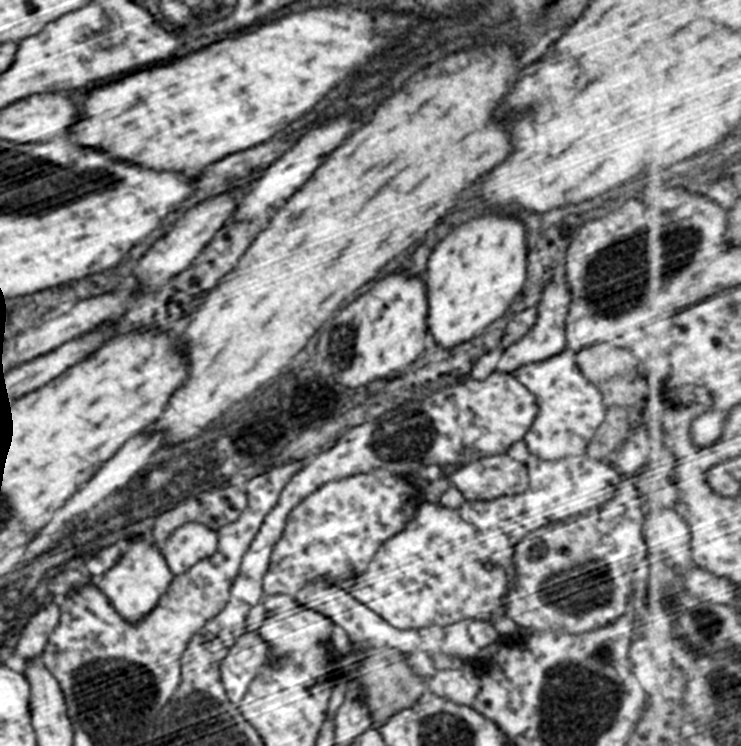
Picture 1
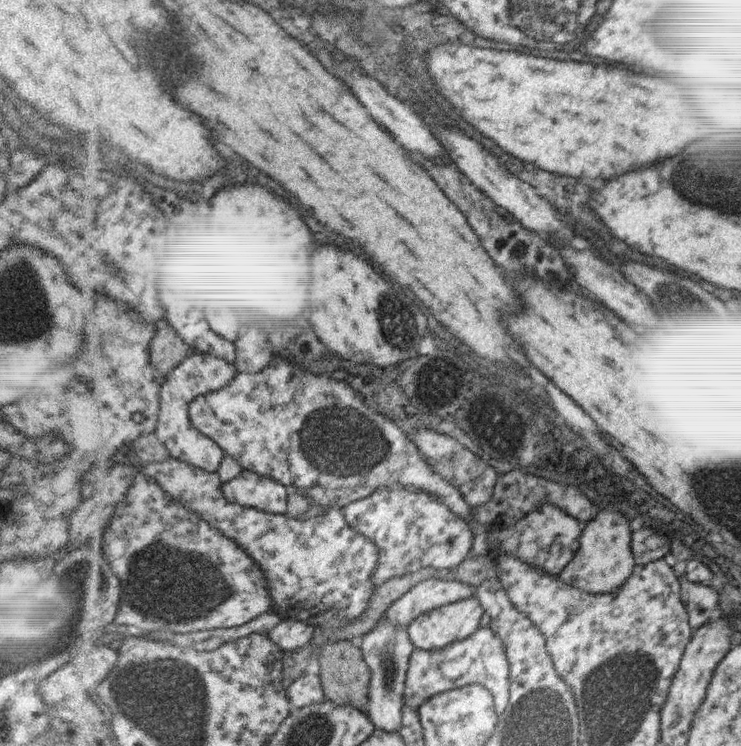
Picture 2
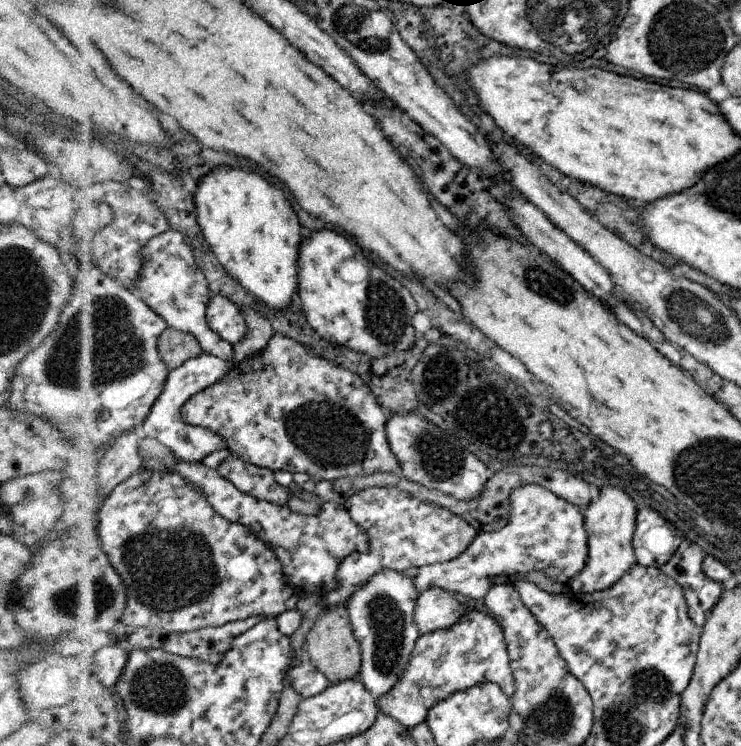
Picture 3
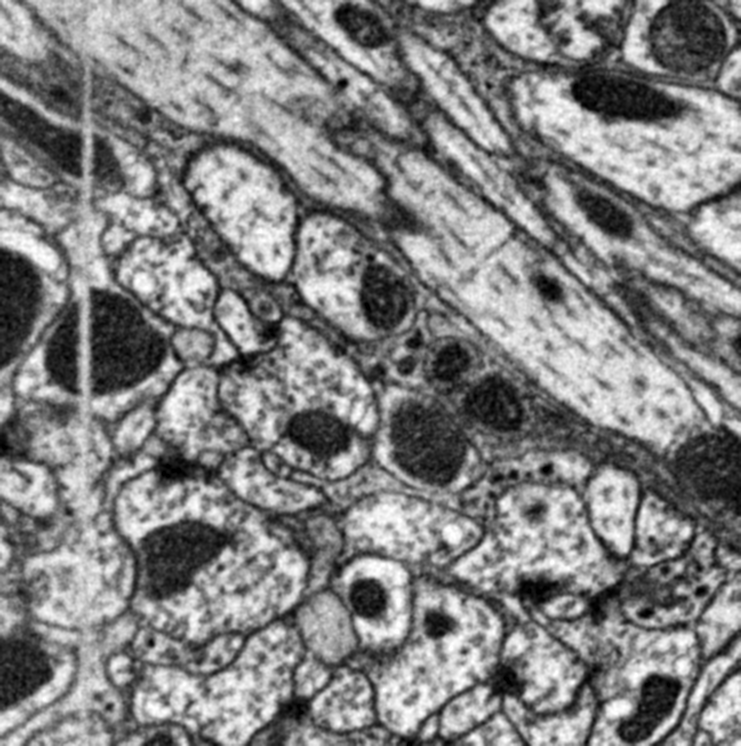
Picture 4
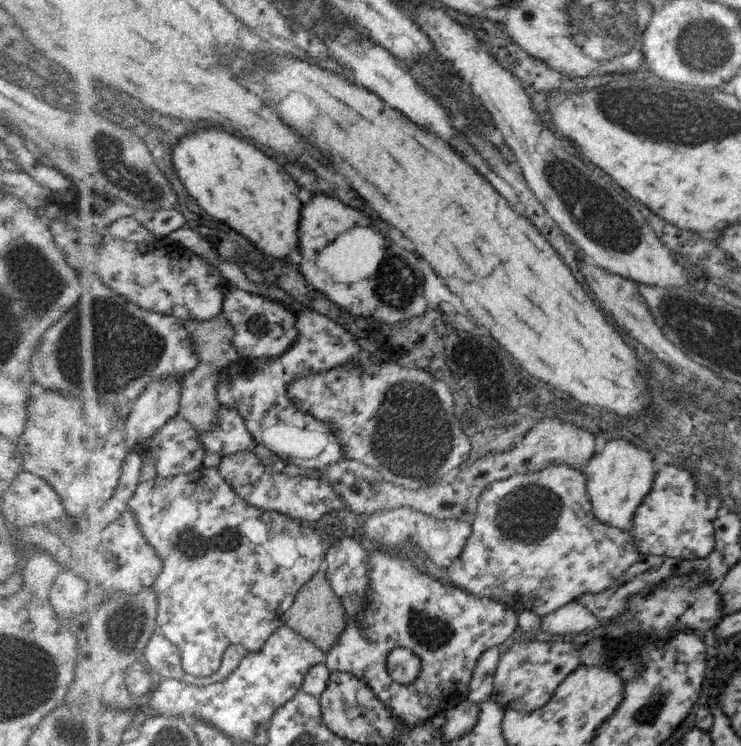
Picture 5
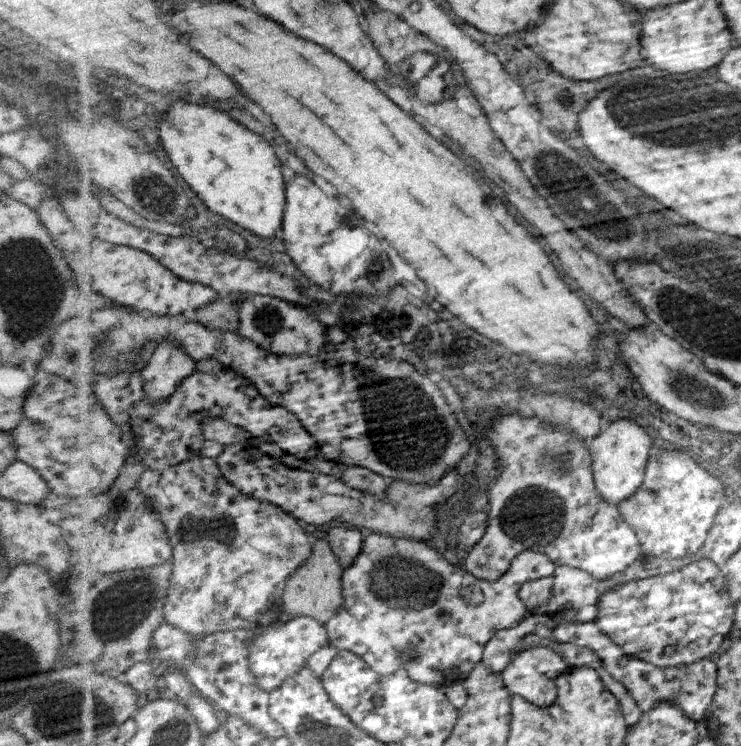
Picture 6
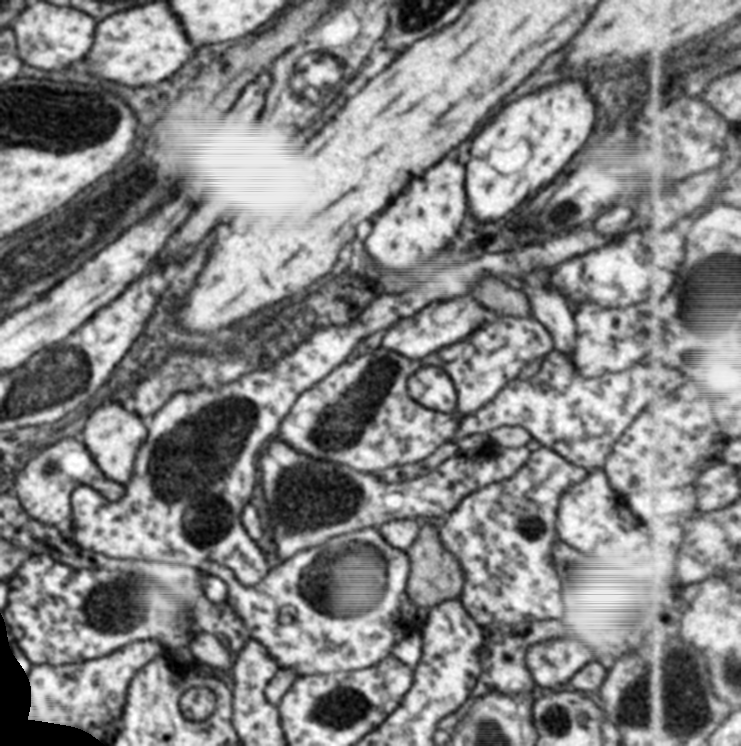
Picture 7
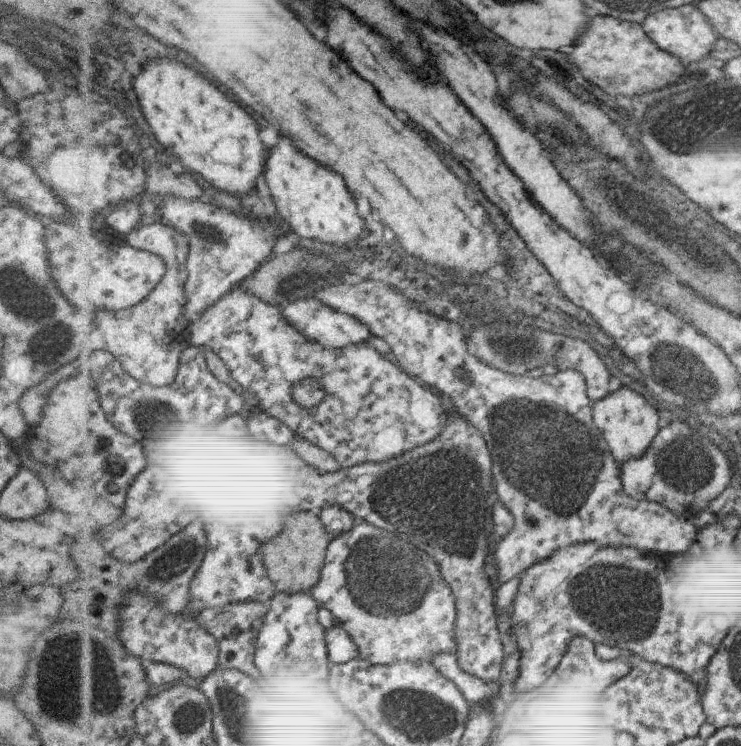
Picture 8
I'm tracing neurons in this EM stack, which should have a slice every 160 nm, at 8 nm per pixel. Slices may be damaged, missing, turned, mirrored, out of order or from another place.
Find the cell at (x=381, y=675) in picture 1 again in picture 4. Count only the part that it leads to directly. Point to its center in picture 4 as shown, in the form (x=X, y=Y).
(x=326, y=621)

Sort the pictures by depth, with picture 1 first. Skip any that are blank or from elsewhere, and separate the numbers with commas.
1, 2, 3, 4, 5, 6, 7, 8

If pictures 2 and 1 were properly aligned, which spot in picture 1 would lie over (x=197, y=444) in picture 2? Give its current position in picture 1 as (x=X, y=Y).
(x=555, y=436)

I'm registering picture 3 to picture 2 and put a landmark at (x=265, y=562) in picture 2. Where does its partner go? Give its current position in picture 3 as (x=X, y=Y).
(x=256, y=550)

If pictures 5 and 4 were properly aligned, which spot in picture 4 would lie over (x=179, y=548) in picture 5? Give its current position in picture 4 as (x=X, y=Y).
(x=175, y=540)

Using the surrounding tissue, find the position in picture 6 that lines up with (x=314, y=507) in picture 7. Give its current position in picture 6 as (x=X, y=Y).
(x=426, y=507)

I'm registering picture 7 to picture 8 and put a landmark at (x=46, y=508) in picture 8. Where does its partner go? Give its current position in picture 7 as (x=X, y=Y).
(x=694, y=508)

